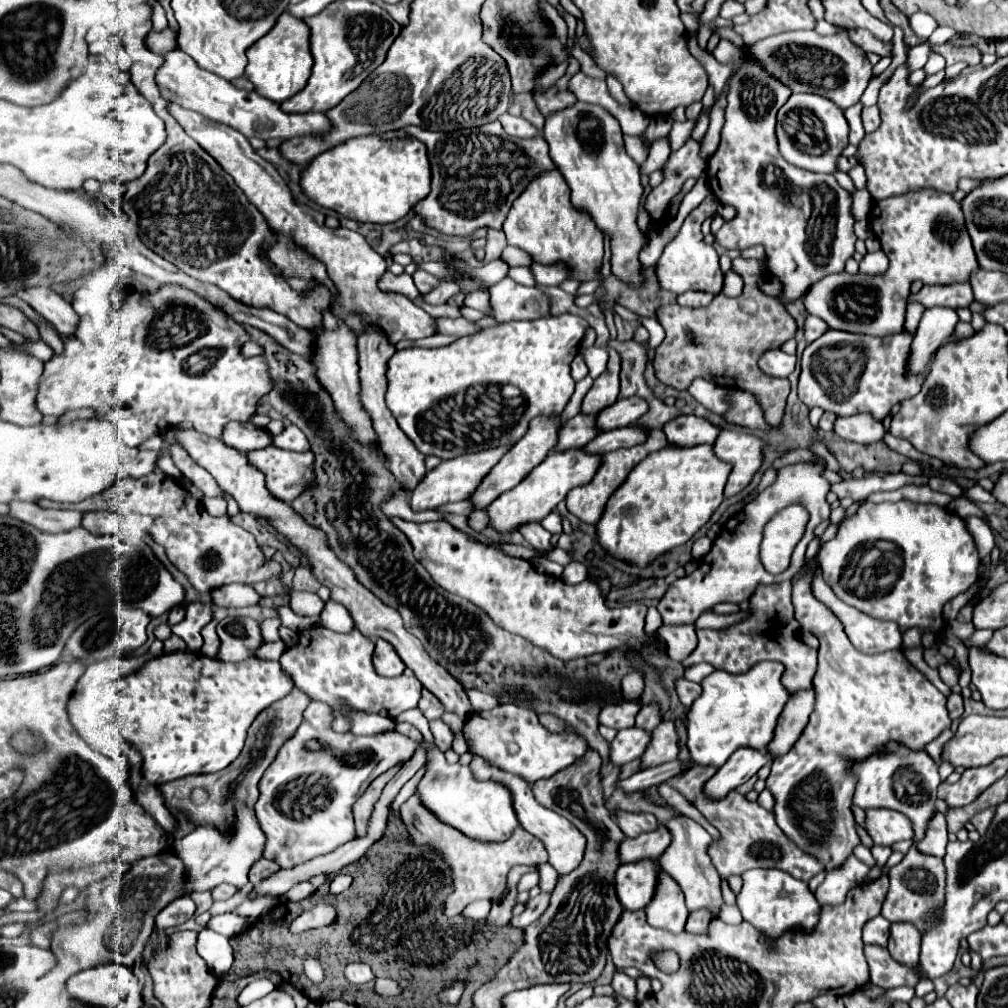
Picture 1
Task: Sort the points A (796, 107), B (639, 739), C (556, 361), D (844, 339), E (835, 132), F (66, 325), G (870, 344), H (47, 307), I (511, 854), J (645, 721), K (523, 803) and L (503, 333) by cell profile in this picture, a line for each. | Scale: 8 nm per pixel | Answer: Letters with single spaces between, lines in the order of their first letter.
A E
B
C L
D G
F H
I
J
K

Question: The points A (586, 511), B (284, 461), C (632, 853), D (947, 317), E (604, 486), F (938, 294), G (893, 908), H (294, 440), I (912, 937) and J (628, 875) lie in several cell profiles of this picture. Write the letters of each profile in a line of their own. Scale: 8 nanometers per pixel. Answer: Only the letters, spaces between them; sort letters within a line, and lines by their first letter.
A E
B
C
D
F
G
H
I
J

